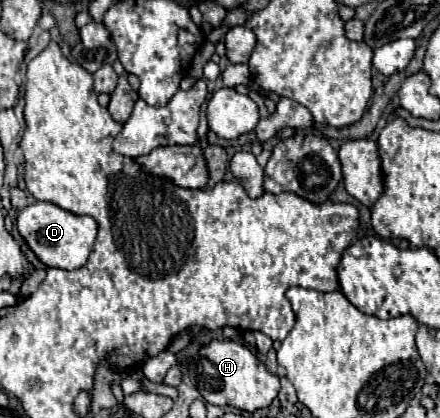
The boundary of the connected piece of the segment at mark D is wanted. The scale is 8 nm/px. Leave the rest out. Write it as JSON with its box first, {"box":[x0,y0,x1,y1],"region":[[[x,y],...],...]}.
{"box":[17,203,97,269],"region":[[[31,203],[25,209],[21,209],[17,215],[17,229],[43,265],[59,269],[83,267],[97,235],[97,225],[93,217],[77,217],[53,203]]]}

